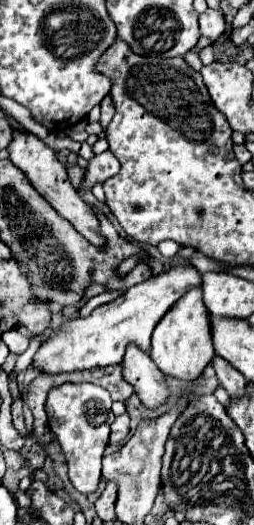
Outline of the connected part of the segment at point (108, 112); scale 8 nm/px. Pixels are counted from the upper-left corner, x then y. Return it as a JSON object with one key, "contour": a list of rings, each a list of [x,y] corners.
{"contour":[[[107,94],[99,106],[101,106],[101,124],[103,124],[103,128],[105,128],[107,122],[109,122],[109,120],[113,118],[113,114],[115,114],[115,106],[113,106],[111,94]]]}

